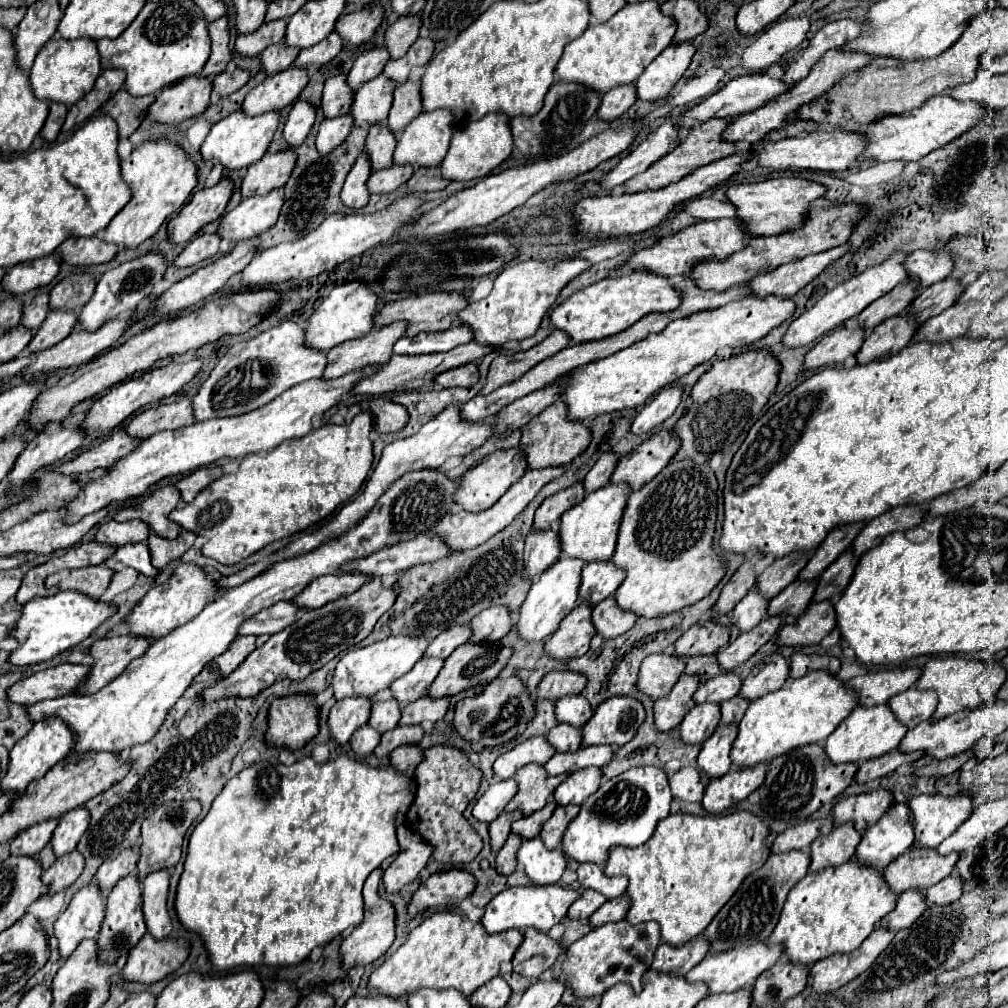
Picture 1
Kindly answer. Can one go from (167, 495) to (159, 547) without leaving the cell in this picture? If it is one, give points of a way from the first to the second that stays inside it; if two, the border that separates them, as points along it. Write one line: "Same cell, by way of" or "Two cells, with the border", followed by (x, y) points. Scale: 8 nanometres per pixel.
Two cells, with the border (151, 531), (154, 531), (158, 536), (161, 536), (162, 538), (174, 540), (174, 538), (178, 536), (181, 530)

